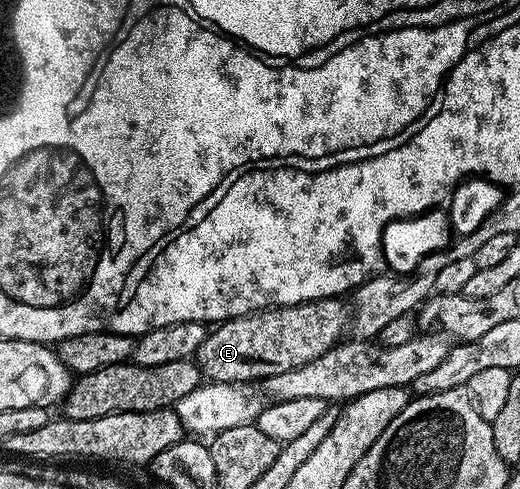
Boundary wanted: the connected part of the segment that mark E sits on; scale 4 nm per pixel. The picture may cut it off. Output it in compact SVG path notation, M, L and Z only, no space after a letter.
M331 296L321 300L311 300L305 304L265 308L263 312L251 312L248 316L239 316L233 320L223 321L209 331L208 336L198 346L194 357L200 368L200 375L205 381L213 384L247 384L263 382L274 374L286 374L286 370L298 370L306 362L314 362L326 350L335 348L341 343L343 332L350 328L350 308L343 299Z

